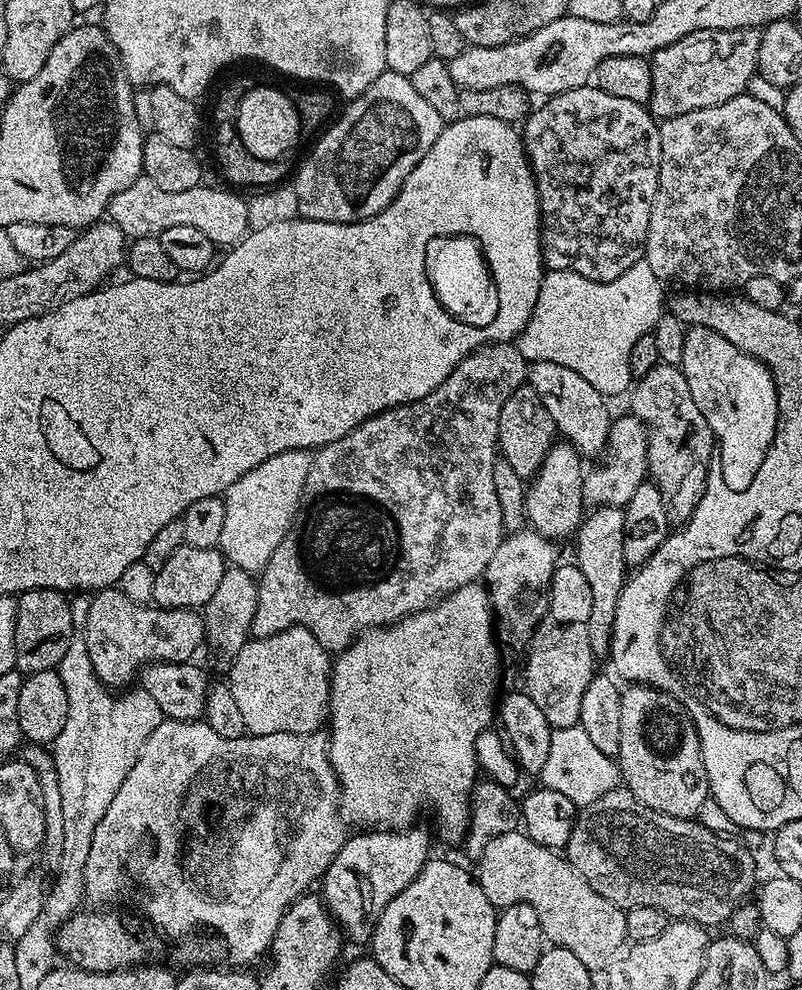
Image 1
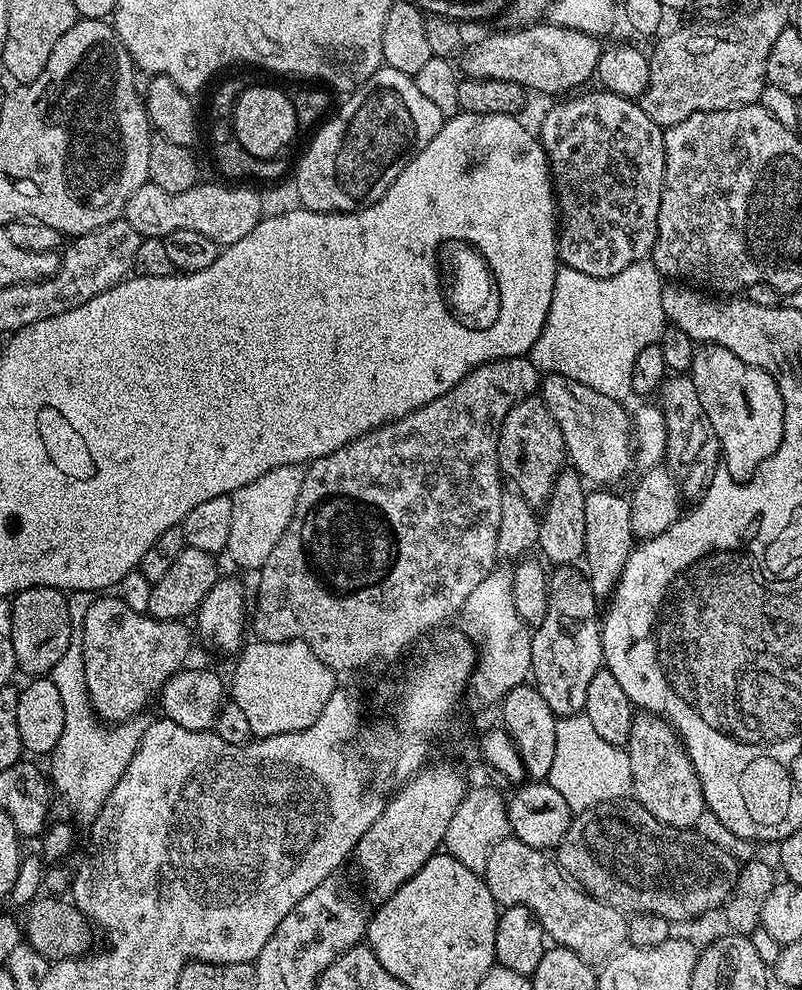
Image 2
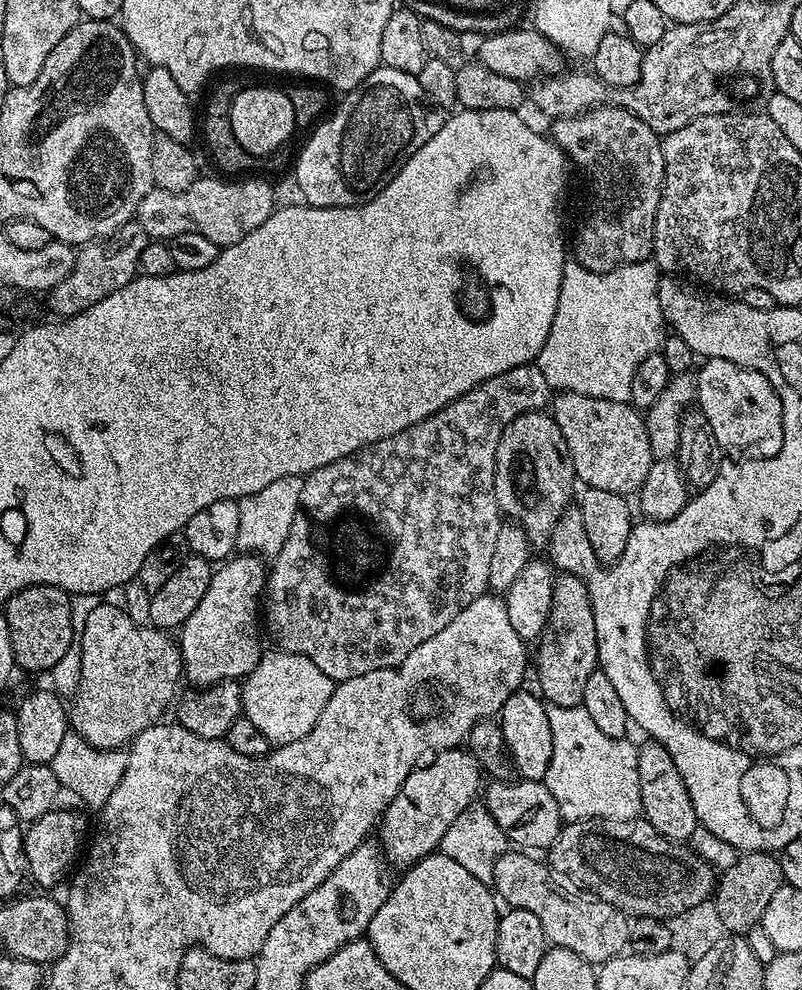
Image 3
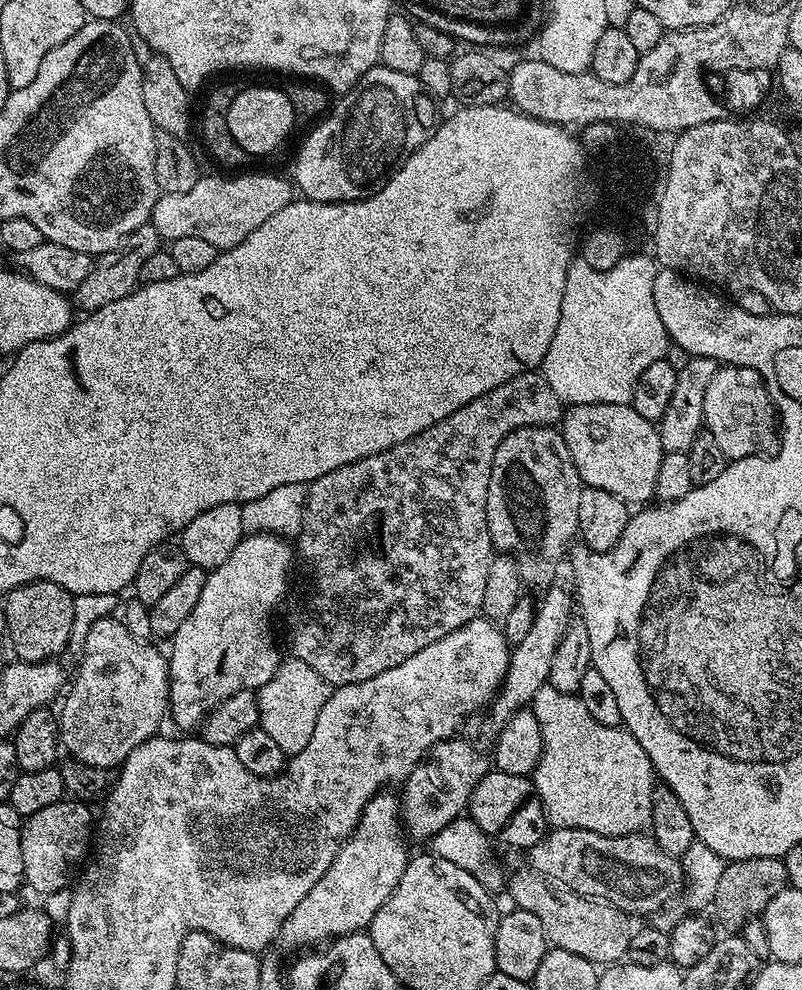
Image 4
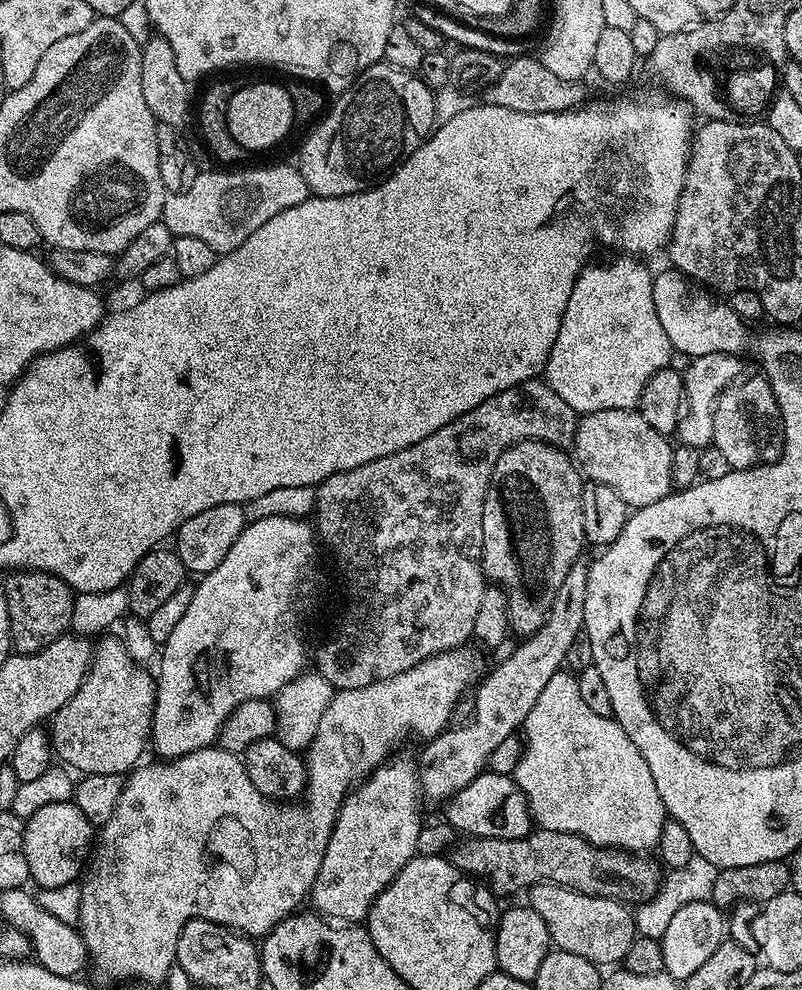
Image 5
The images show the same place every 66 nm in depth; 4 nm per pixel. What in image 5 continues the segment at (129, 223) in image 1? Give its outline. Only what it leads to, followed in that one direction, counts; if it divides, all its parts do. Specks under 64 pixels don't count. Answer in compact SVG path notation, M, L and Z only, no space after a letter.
M295 163L292 164L268 164L265 168L244 168L237 167L235 170L220 170L224 172L204 172L197 171L194 182L185 190L185 192L174 192L164 197L164 214L162 222L171 230L173 237L185 236L186 238L199 238L202 242L208 243L217 254L223 254L234 250L238 246L242 246L242 242L246 242L246 238L250 238L250 234L254 234L254 230L258 230L258 226L266 226L266 222L270 222L270 218L274 218L274 214L282 214L282 210L290 210L290 206L298 206L304 200L309 199L310 193L306 182L302 178L299 167Z

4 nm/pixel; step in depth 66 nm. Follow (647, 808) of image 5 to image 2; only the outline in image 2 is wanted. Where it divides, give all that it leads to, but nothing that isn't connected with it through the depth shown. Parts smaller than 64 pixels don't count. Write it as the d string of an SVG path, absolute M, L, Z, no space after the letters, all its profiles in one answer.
M583 714L557 719L554 760L546 783L566 798L566 806L570 806L573 813L599 809L629 795L632 775L627 751L615 744L602 742L594 726L590 726L588 717Z

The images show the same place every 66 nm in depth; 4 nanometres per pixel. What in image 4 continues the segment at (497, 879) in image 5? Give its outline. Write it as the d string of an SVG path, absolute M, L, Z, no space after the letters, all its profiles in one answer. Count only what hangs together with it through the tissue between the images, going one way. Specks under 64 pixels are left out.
M557 828L544 833L535 846L527 849L531 871L564 884L583 896L613 904L625 914L648 916L664 908L686 888L681 861L672 856L651 835L635 832L629 836L607 836L594 830Z

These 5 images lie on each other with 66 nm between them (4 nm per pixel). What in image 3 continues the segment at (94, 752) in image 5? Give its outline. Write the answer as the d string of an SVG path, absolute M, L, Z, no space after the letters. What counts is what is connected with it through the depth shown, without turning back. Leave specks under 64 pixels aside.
M101 602L98 606L94 606L94 610L90 610L90 614L86 614L86 626L82 626L82 630L78 634L78 655L82 658L80 685L76 688L75 697L70 704L70 728L75 735L81 736L86 743L98 749L120 750L131 745L132 739L138 734L142 734L142 730L146 730L152 724L161 723L163 716L160 715L167 710L168 703L172 699L174 699L173 701L177 699L176 687L179 686L180 682L182 683L181 651L177 641L173 637L171 640L168 636L171 635L167 631L130 622L130 618L124 612L123 607L116 605L115 608L114 605L108 604L108 602Z

